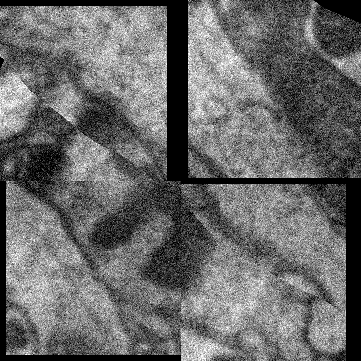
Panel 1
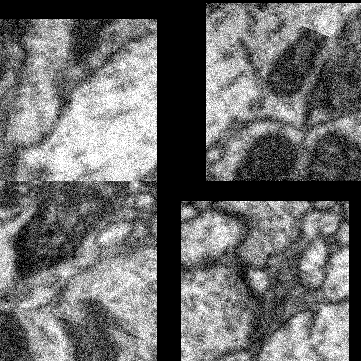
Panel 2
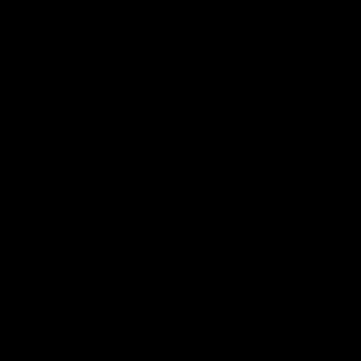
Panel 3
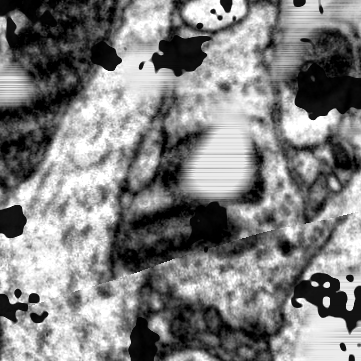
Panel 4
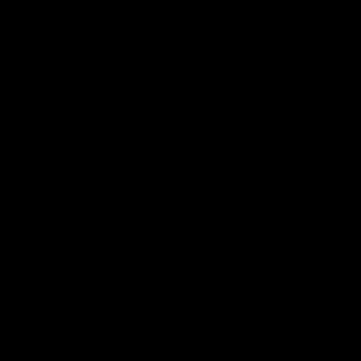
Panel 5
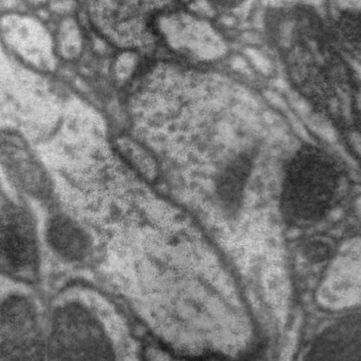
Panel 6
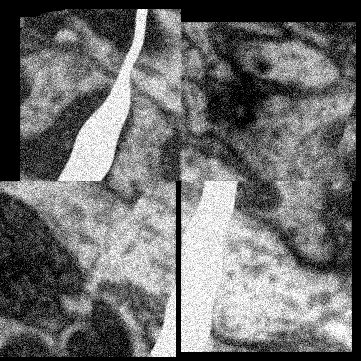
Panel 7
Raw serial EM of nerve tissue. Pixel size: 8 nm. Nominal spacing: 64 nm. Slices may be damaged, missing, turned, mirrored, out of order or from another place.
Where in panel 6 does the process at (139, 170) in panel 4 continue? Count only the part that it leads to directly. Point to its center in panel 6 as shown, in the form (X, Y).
(137, 154)

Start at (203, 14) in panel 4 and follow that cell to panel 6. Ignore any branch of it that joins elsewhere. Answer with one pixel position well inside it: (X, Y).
(27, 36)

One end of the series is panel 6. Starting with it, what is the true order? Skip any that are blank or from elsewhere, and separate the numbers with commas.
6, 2, 7, 1, 4

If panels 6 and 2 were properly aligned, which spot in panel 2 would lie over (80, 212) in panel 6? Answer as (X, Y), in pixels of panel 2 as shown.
(284, 42)

